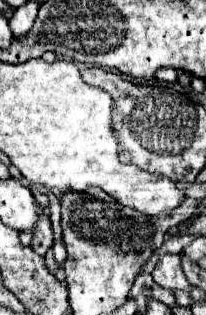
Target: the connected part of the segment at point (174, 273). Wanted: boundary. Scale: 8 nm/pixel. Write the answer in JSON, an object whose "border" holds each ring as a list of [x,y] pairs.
{"border":[[[164,255],[156,263],[156,269],[152,271],[152,277],[160,287],[170,289],[170,291],[188,287],[188,279],[186,279],[186,275],[182,271],[182,265],[180,265],[180,255]]]}

